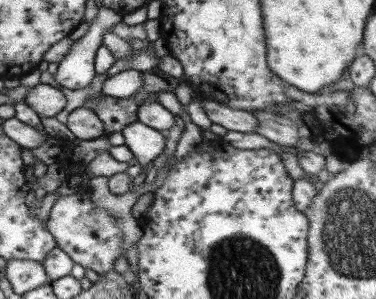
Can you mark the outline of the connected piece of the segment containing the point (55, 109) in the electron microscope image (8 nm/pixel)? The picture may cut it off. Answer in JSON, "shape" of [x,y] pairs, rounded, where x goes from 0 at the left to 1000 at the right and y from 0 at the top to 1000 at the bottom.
{"shape":[[[101,281],[74,301],[66,341],[109,391],[149,388],[178,344],[168,308],[128,281]]]}

